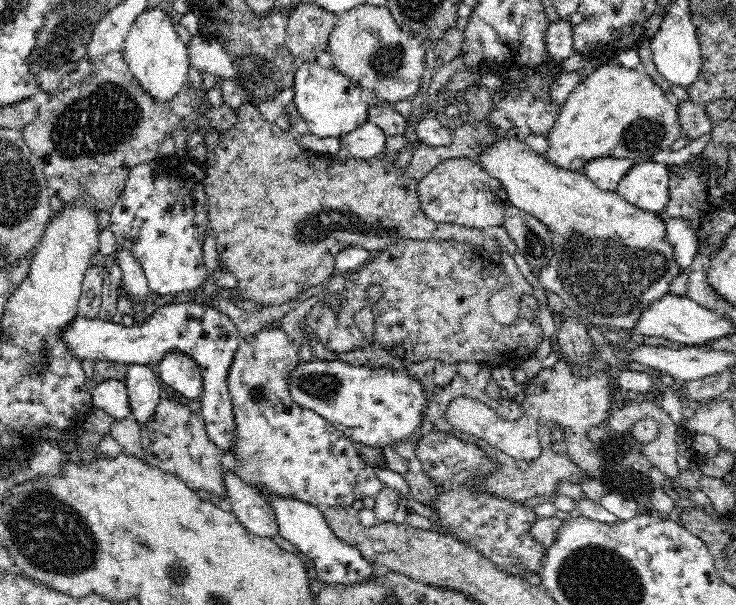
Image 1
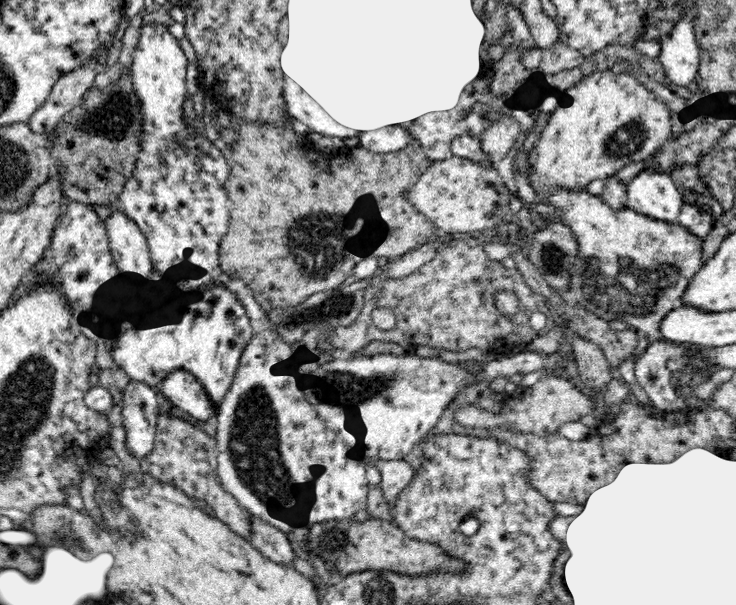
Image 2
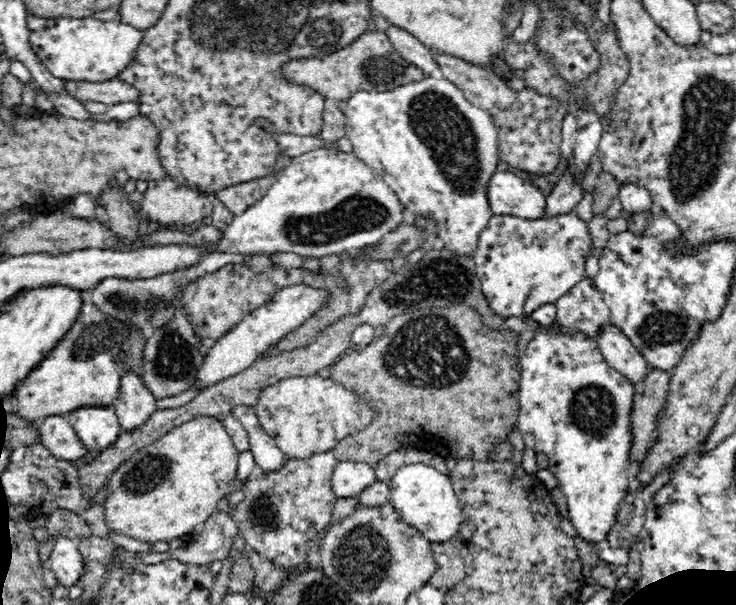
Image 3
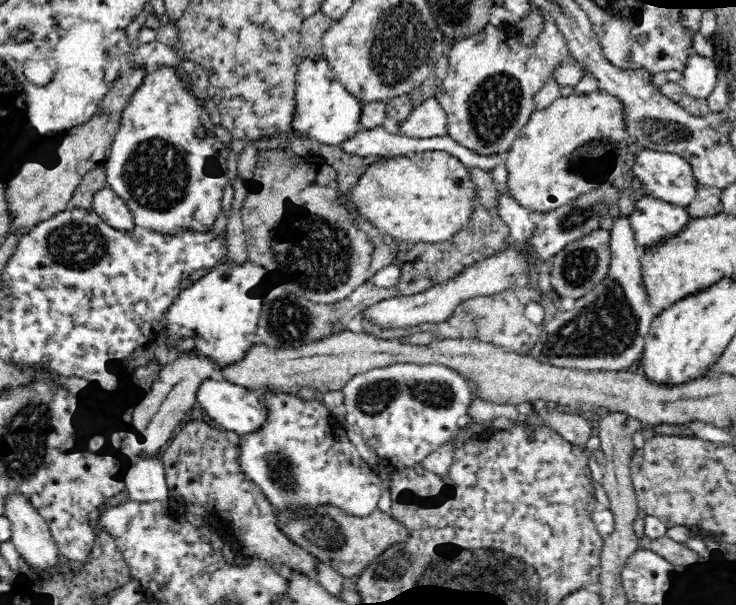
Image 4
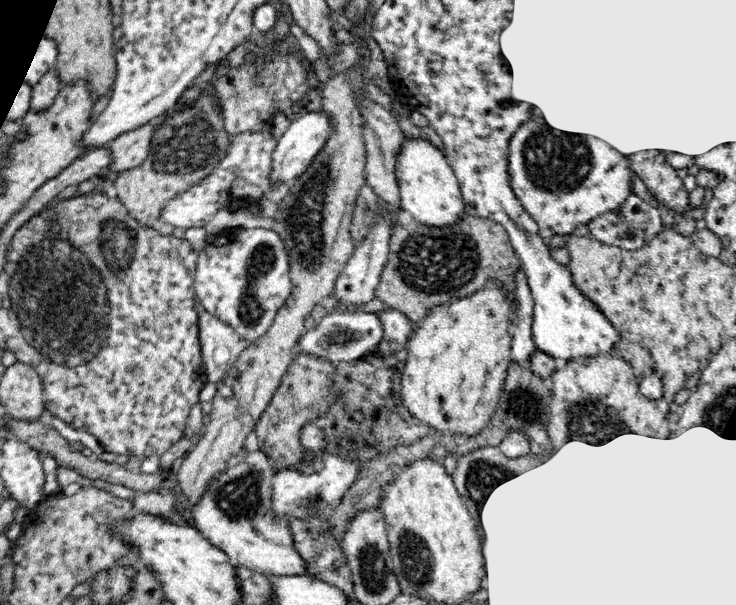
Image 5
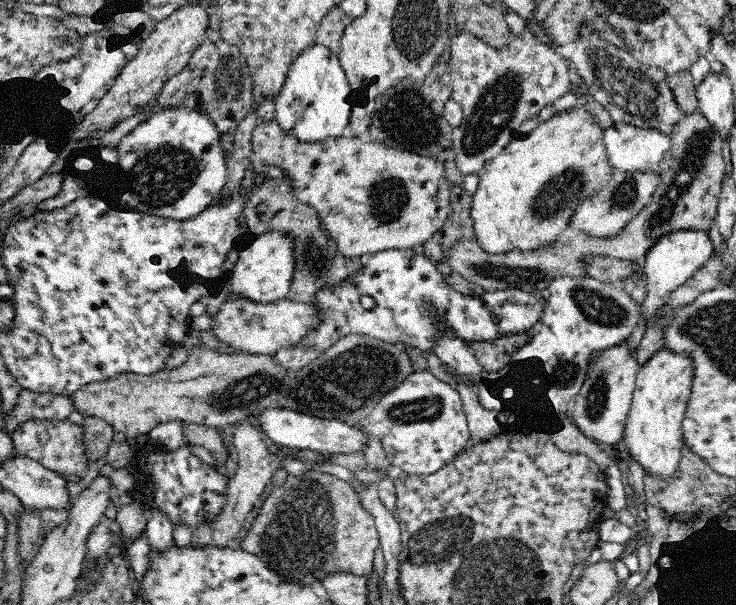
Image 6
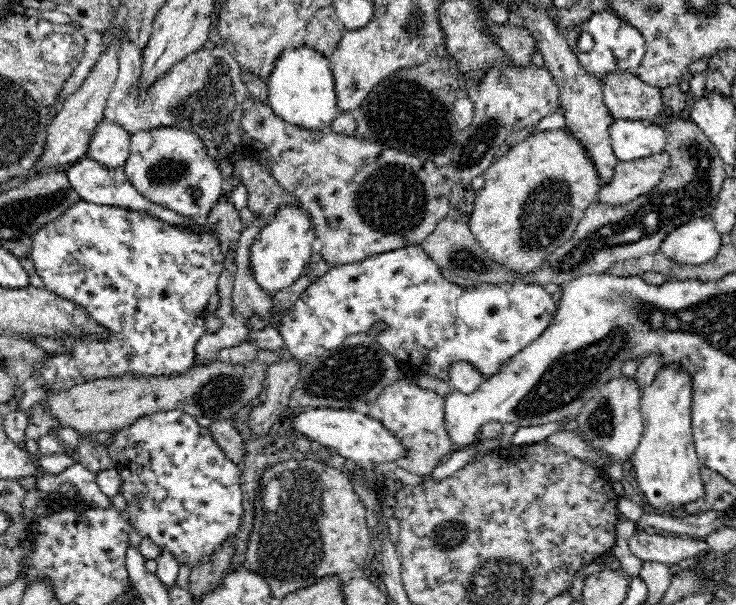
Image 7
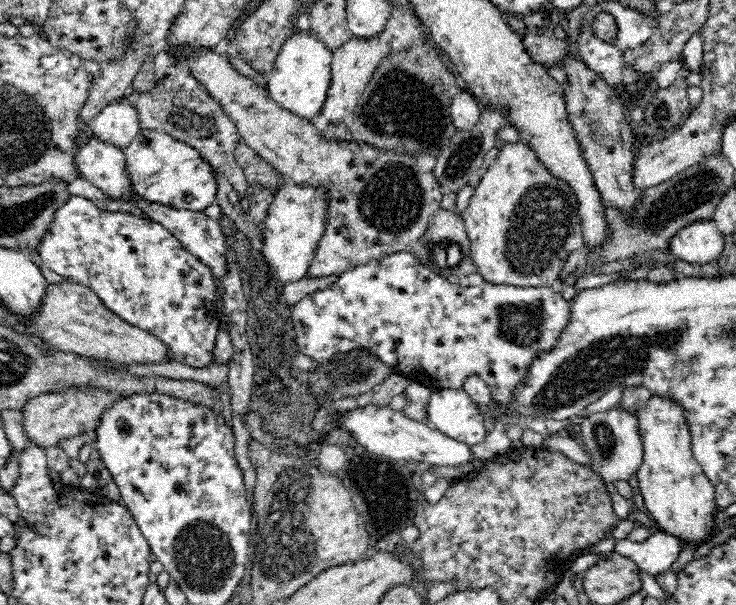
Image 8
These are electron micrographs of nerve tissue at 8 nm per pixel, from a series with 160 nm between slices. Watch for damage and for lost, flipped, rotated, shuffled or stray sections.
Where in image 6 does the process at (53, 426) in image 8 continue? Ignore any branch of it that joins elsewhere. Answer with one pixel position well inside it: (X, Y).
(350, 379)

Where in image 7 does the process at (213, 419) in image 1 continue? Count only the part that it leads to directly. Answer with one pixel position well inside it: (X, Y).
(280, 254)

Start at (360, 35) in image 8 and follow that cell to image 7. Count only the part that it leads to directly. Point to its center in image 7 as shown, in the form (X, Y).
(355, 13)

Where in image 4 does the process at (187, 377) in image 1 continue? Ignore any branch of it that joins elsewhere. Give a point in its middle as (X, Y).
(234, 407)

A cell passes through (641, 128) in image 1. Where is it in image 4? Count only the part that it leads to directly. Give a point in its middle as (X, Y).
(579, 142)

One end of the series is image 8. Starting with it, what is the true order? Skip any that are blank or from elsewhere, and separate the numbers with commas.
8, 7, 6, 5, 4, 3, 2, 1

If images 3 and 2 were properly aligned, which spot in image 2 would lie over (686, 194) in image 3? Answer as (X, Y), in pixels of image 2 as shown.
(35, 392)

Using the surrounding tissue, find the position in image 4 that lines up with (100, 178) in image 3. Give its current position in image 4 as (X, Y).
(624, 450)

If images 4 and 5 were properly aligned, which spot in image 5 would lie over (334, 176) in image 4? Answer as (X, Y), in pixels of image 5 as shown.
(501, 313)

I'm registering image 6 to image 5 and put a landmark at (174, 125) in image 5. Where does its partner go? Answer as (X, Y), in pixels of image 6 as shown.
(293, 550)

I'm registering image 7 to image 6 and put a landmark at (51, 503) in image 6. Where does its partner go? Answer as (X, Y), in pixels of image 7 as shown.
(56, 505)

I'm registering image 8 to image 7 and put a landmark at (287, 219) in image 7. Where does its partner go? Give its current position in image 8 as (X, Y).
(284, 221)

